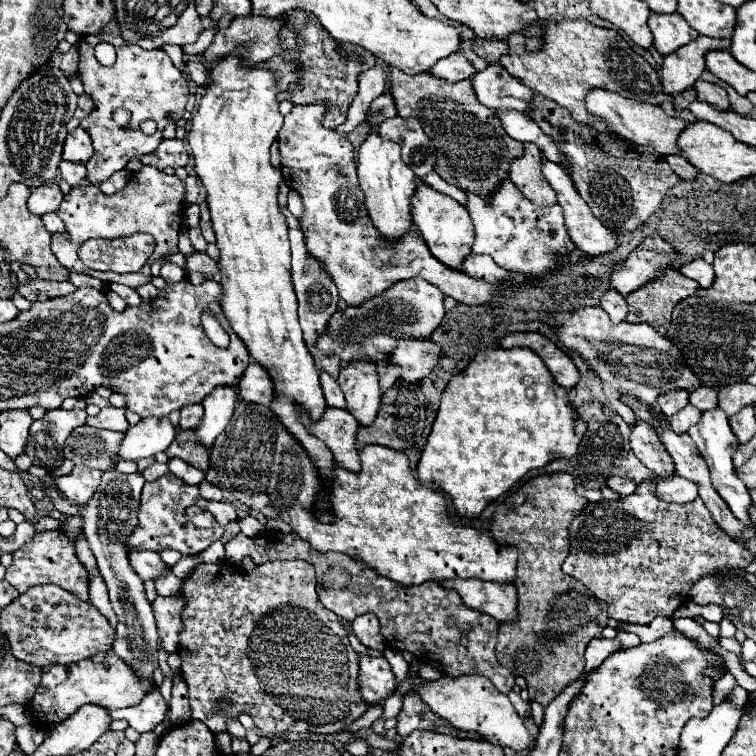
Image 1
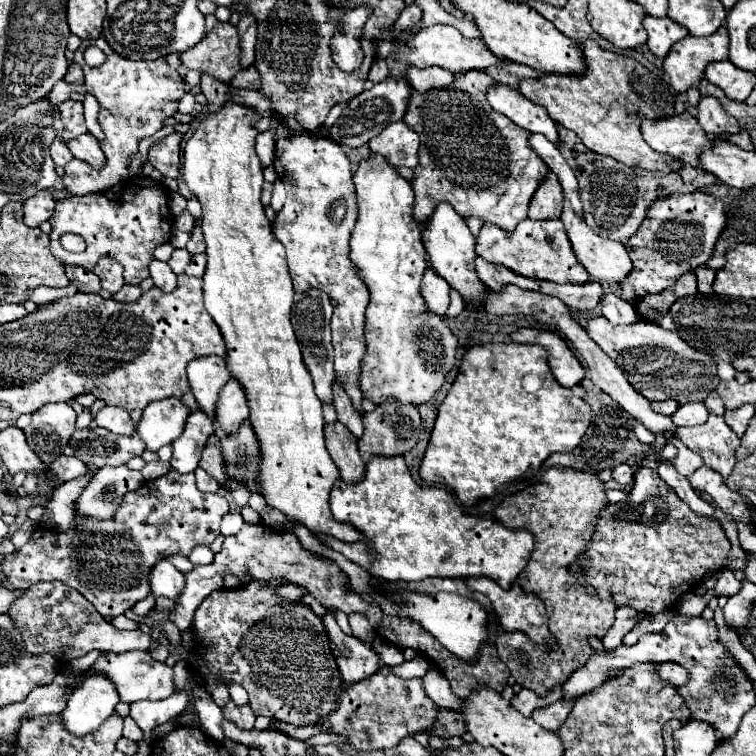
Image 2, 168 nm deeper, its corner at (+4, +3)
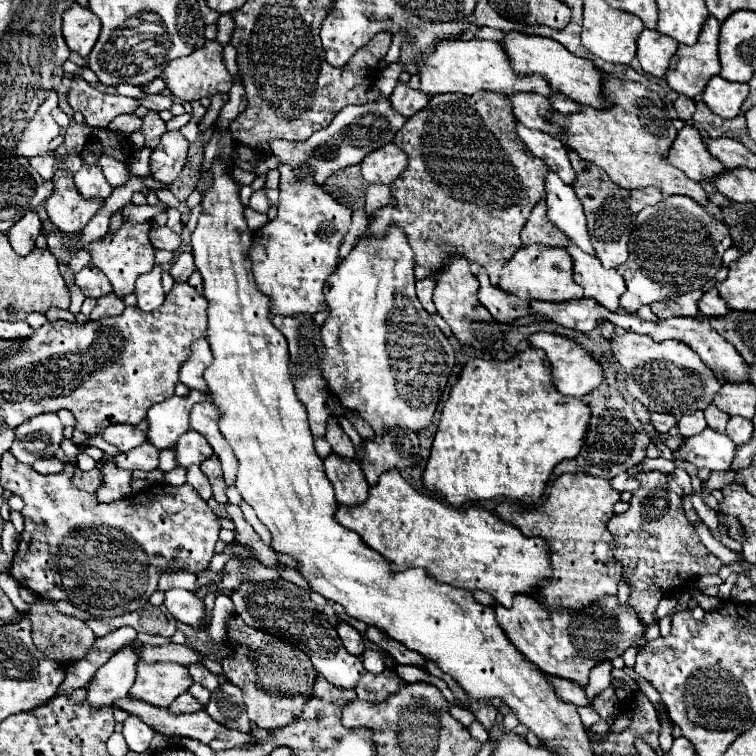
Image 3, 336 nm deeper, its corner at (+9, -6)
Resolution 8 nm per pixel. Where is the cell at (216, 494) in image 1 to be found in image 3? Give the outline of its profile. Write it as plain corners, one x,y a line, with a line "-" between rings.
190,466
188,468
188,484
192,484
196,488
196,492
200,494
202,500
210,500
212,498
212,490
210,490
210,484
206,480
206,476
202,474
200,466

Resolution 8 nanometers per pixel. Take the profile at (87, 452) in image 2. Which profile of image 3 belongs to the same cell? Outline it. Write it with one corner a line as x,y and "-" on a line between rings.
144,442
142,446
138,446
134,450
120,452
116,456
104,454
104,458
96,462
96,470
102,470
108,458
112,458
118,464
118,468
124,468
124,470
144,470
144,472
148,472
148,470
158,468
158,450
148,442

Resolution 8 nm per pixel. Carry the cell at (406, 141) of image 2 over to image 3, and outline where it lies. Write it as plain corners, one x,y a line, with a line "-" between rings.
394,142
370,152
360,162
362,176
370,184
392,184
406,170
406,152
402,152

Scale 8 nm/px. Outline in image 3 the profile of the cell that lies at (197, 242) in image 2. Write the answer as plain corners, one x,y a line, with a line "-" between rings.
186,250
186,252
182,252
182,254
172,262
170,274
174,276
176,282
186,282
194,270
196,270
194,258
192,258
192,254

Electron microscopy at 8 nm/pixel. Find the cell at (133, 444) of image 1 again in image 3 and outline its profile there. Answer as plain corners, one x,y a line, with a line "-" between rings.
192,390
188,396
172,396
164,402
154,404
148,410
148,442
158,450
174,448
176,440
190,428
190,408
196,402
204,402
208,396
204,392

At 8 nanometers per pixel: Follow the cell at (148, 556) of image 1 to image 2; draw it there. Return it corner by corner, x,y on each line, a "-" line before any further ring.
161,559
151,571
151,589
155,597
167,597
177,603
185,589
185,577
167,559

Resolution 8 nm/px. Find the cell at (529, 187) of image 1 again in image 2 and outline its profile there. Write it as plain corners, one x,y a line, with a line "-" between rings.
553,173
547,175
547,179
541,183
537,193
533,195
529,203
529,219
541,221
541,219
559,219
563,207
563,193
559,187
559,181

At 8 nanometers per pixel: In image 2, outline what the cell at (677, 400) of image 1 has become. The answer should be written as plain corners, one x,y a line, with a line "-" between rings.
667,399
667,401
653,401
653,403
651,403
651,407
653,407
653,411
657,411
657,413
661,413
661,415
671,417
671,415
677,411
679,403
677,403
677,401
673,401
673,399

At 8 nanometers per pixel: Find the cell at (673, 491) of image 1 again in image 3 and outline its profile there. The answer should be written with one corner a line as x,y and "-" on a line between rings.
728,470
728,472
712,472
710,478
704,482
704,490
710,494
710,492
714,492
716,488
728,486
732,480
734,480
734,472
732,472
732,470

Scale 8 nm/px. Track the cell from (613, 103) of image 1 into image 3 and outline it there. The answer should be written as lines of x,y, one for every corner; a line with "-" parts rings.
684,126
666,154
666,162
680,168
690,180
704,182
722,174
722,162
710,156
702,142
702,134
694,126

